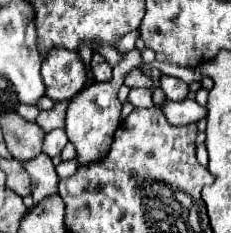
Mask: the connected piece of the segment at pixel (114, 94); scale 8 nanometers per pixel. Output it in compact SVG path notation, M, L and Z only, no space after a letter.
M133 48L113 68L113 78L109 82L94 82L89 88L83 88L79 94L75 94L69 100L65 132L67 132L69 140L75 144L77 158L81 164L91 164L91 162L107 156L111 142L113 142L113 134L119 126L119 114L121 114L121 102L118 99L119 89L123 86L123 78L139 64L141 64L141 52L137 48Z

